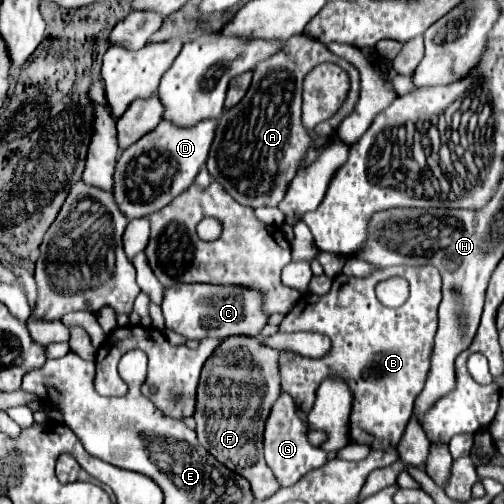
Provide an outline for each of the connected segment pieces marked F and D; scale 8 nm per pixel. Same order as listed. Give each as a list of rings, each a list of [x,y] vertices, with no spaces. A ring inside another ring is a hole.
[[[254,336],[230,338],[212,354],[212,358],[206,360],[202,368],[194,416],[198,440],[226,468],[248,478],[256,500],[266,500],[280,490],[280,482],[264,462],[262,452],[264,420],[280,392],[280,350],[262,344]],[[240,350],[250,354],[248,362],[244,362]]]
[[[162,120],[152,132],[126,148],[116,164],[114,198],[128,220],[150,216],[152,212],[168,206],[178,194],[188,190],[208,160],[208,152],[216,134],[218,120],[202,120],[192,128],[182,128],[170,120]]]

